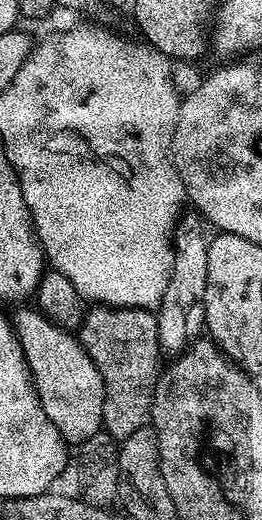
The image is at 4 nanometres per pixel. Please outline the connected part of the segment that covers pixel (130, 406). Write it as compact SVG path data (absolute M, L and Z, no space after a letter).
M131 309L124 315L117 315L121 317L97 317L93 321L93 325L97 329L106 329L109 334L105 337L105 342L101 345L101 357L96 358L97 370L101 372L101 378L105 384L105 402L103 403L103 429L106 434L109 434L114 439L124 439L130 437L135 431L146 428L147 422L151 417L151 410L153 407L153 392L157 386L157 379L159 376L159 370L157 368L161 365L161 359L163 359L163 352L160 345L160 339L157 335L157 318L150 310L147 309Z

